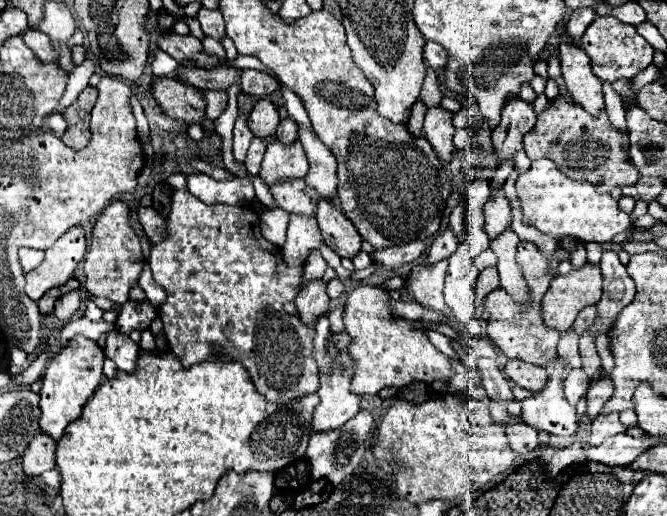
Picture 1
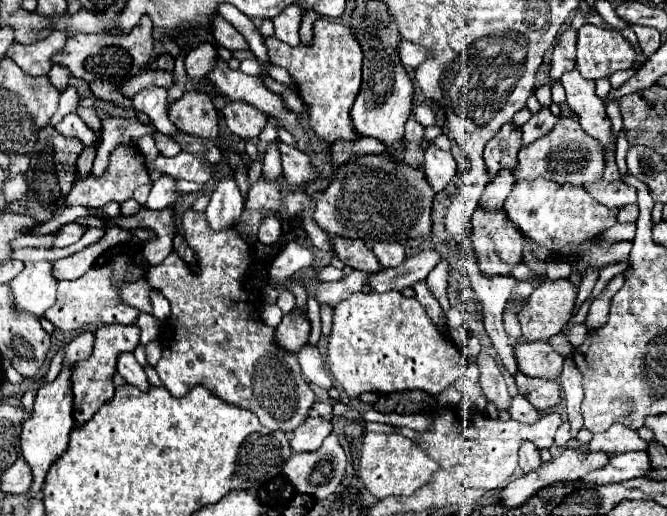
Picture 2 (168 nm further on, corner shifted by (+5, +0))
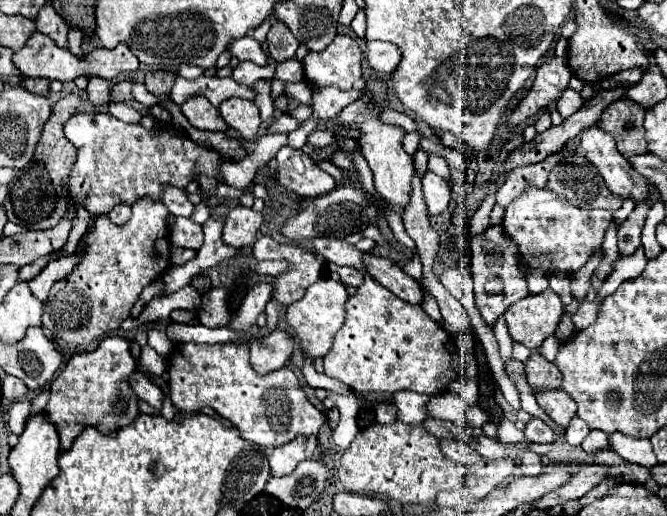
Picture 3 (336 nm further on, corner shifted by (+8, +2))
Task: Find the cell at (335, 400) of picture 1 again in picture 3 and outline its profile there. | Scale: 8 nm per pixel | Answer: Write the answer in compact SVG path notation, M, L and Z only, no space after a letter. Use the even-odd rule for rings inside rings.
M296 436L292 442L274 448L272 456L270 456L270 472L272 474L292 472L298 466L298 462L308 458L306 446L308 446L308 438L306 436L302 436L302 438Z

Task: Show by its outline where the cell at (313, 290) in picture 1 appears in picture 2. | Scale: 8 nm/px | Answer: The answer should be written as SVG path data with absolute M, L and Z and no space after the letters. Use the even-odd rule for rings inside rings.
M299 308L285 314L281 324L275 328L275 344L285 352L299 352L307 344L311 334L311 324Z

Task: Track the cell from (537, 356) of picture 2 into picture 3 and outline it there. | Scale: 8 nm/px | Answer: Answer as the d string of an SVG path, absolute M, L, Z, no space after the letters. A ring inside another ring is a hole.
M532 352L532 356L528 358L526 376L528 376L528 384L532 386L534 392L562 386L562 374L560 374L558 366L554 362L548 362L538 352Z

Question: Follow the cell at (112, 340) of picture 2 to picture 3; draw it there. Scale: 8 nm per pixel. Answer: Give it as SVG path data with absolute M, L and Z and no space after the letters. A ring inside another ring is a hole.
M106 336L100 340L94 352L72 354L66 368L52 382L52 396L46 412L60 430L62 450L72 446L74 438L84 430L84 426L96 426L100 432L112 432L128 426L138 416L140 410L136 404L136 394L132 394L128 384L130 374L136 370L130 346L132 342L128 338Z

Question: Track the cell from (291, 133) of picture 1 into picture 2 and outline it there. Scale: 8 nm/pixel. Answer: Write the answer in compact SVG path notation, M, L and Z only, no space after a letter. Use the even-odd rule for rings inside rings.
M279 144L283 158L283 180L289 188L301 188L303 184L315 180L319 176L311 158L305 152L299 152L287 144Z

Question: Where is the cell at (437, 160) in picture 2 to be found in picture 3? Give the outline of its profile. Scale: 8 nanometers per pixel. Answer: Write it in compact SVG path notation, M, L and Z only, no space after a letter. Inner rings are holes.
M426 170L422 176L422 190L424 190L424 198L426 198L430 216L446 210L448 200L450 200L450 184L442 176Z

